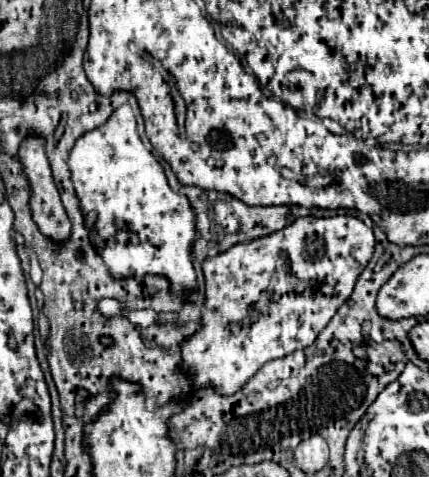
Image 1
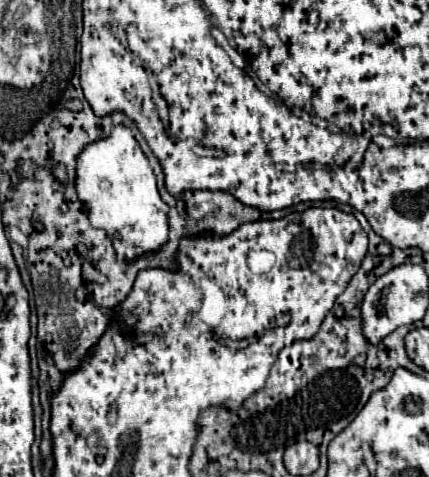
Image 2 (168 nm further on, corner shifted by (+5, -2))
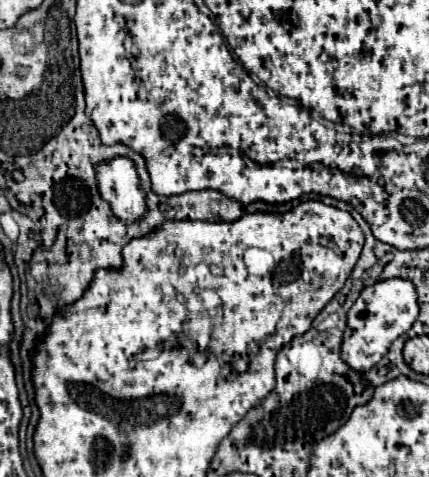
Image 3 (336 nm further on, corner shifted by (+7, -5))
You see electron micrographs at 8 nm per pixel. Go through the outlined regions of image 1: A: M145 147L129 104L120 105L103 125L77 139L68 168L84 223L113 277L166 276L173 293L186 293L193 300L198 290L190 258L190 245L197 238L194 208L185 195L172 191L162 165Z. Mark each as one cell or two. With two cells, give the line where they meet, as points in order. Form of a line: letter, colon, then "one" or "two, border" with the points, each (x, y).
A: one

